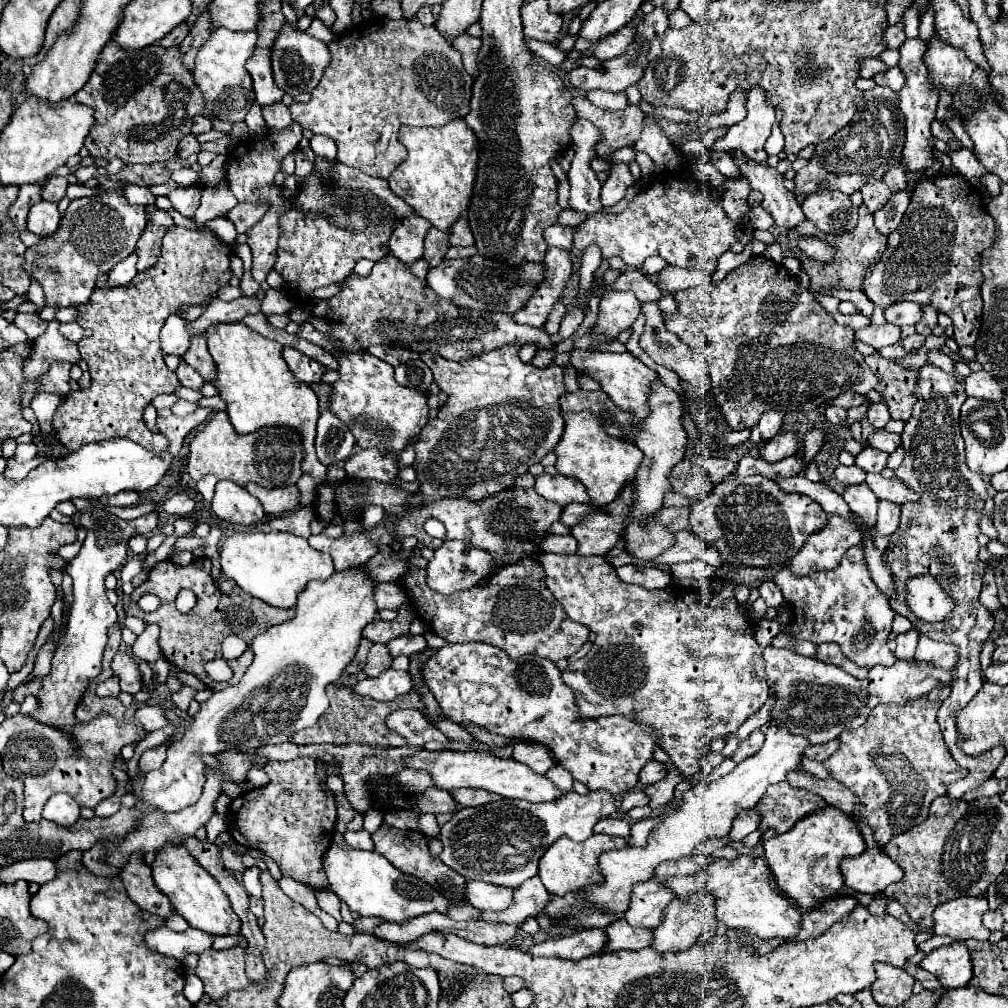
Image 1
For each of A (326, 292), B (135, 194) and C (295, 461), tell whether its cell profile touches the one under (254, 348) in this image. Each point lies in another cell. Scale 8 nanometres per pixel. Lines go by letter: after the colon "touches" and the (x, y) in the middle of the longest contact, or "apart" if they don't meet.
A: apart
B: apart
C: touches (272, 425)

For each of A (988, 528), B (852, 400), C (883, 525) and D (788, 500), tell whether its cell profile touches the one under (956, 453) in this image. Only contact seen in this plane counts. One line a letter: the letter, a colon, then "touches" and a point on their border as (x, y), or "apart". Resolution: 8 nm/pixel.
A: touches (979, 521)
B: apart
C: touches (899, 520)
D: apart

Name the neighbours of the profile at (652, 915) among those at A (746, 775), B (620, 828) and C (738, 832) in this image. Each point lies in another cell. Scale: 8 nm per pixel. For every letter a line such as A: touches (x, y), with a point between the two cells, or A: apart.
A: touches (631, 892)
B: apart
C: apart

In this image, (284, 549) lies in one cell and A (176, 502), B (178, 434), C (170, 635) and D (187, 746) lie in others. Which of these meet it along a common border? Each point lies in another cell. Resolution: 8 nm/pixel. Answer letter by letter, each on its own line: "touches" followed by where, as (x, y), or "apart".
A: apart
B: apart
C: touches (261, 599)
D: touches (308, 582)

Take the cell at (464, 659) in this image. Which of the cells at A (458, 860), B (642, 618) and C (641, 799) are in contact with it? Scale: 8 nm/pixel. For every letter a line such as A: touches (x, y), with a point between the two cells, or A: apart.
A: touches (606, 791)
B: touches (606, 715)
C: touches (627, 791)

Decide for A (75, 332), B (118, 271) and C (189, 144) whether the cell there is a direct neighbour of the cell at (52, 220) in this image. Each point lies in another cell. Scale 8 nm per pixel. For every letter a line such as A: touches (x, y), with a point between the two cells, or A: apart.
A: apart
B: apart
C: apart

